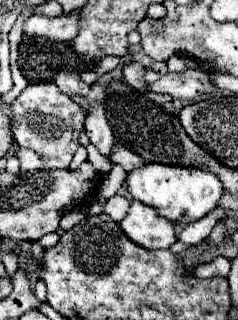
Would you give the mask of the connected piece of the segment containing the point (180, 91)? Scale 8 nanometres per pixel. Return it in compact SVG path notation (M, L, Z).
M187 69L183 73L167 73L159 81L149 83L147 91L167 93L175 99L195 99L203 93L215 91L209 75L203 69Z

